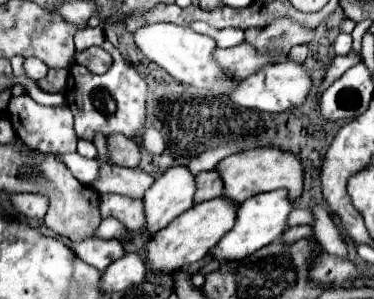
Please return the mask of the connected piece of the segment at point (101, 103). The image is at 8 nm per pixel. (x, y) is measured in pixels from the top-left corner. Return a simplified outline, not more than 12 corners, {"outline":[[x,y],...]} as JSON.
{"outline":[[84,28],[76,50],[112,56],[104,74],[72,66],[66,106],[76,134],[92,140],[120,132],[140,138],[146,80],[108,42]]}

